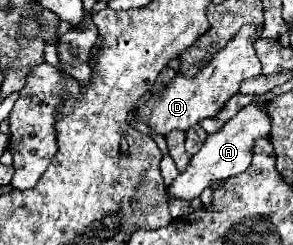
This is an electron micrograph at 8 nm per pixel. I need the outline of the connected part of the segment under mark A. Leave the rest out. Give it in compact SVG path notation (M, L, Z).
M251 102L249 106L245 106L237 116L227 120L219 132L207 136L203 148L191 158L185 172L181 172L175 178L175 182L171 182L171 186L167 186L167 198L179 198L179 200L189 202L193 198L199 198L201 192L205 188L213 186L215 182L221 182L221 180L227 180L231 176L245 172L253 158L251 156L253 142L257 138L269 136L269 126L271 126L271 118L267 114L267 104Z

